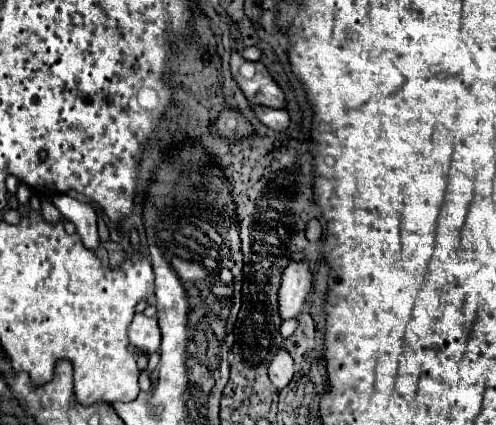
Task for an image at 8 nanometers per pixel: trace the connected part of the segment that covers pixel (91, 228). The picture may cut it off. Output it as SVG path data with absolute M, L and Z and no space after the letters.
M59 194L53 198L53 206L61 212L61 216L75 224L77 234L81 236L83 246L97 252L99 250L99 232L97 232L97 214L89 204L83 204L67 194Z

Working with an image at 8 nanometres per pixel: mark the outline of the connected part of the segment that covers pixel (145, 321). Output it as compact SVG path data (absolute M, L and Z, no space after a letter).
M135 314L129 326L129 342L147 354L159 352L161 348L161 330L157 318L147 318L145 314Z

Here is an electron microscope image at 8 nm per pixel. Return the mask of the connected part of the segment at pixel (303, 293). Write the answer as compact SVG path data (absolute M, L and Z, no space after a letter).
M307 260L291 262L283 272L283 286L279 288L279 314L283 320L301 314L309 294L315 288L315 276Z

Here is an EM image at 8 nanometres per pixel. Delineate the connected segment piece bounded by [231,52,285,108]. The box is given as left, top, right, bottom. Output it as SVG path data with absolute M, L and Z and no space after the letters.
M233 52L231 72L251 104L263 104L269 108L285 108L285 94L281 86L271 78L263 62L245 60L241 54Z

